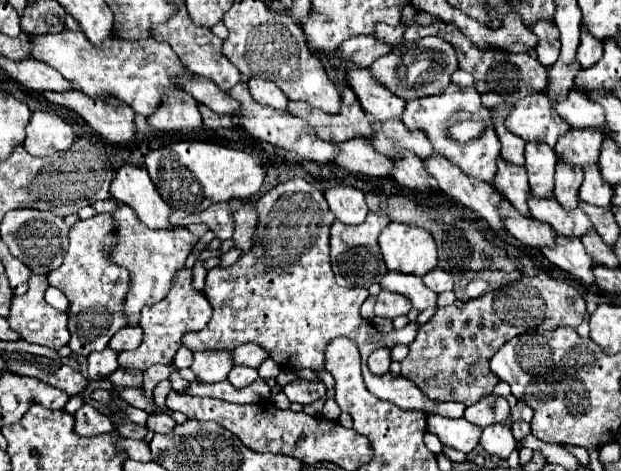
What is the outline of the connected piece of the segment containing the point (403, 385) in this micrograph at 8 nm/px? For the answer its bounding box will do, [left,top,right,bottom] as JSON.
[183,177,465,419]

